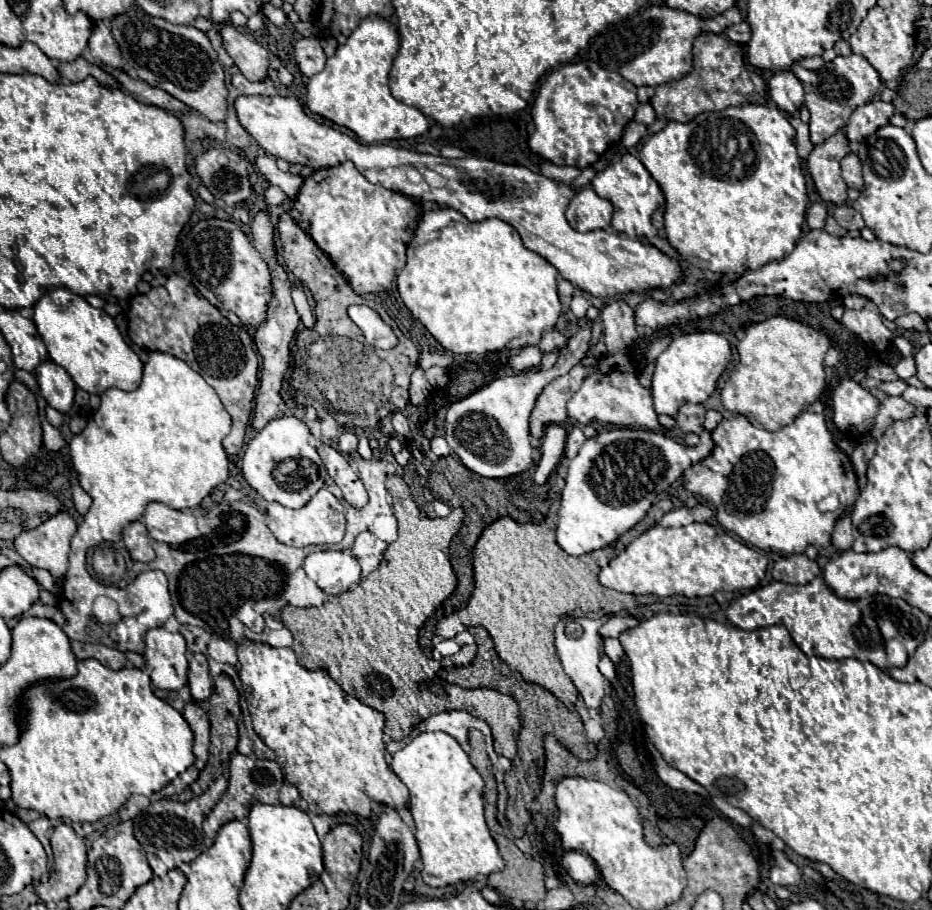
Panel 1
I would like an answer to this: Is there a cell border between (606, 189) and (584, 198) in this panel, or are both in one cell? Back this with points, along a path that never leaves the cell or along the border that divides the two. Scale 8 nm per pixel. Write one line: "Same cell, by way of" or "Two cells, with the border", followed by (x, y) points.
Two cells, with the border (591, 186), (601, 199), (610, 201), (613, 206), (611, 229)

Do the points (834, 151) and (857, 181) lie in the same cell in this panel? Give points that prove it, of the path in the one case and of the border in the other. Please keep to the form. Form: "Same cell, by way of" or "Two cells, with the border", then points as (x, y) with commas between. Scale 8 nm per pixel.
Two cells, with the border (848, 188), (841, 173), (840, 162), (841, 159), (843, 159), (843, 157), (846, 157), (847, 155), (849, 155), (849, 153), (852, 153), (854, 150)

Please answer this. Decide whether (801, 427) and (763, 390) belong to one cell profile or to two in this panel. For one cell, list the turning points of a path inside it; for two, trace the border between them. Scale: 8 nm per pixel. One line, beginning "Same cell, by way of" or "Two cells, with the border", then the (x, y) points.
Two cells, with the border (734, 414), (745, 415), (753, 425), (761, 429), (777, 432), (783, 427), (791, 425), (806, 410)

